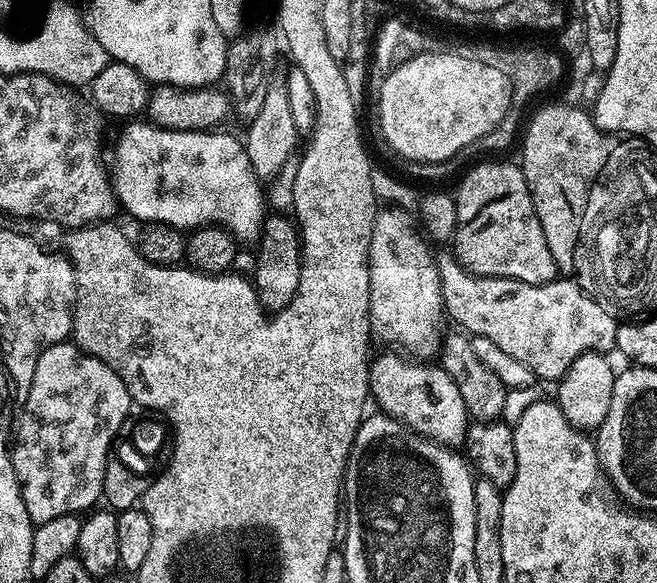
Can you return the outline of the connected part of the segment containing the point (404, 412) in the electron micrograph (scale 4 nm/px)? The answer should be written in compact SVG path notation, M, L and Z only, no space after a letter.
M384 352L368 365L368 390L374 404L376 400L380 407L377 409L383 415L394 417L399 424L411 428L419 436L427 436L439 444L463 445L470 417L466 402L462 402L462 394L458 394L458 386L454 386L454 378L450 378L439 363L417 362L400 356Z

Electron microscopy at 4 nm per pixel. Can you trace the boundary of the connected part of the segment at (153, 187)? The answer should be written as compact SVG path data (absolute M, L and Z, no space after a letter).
M128 122L123 125L124 128L120 132L120 137L116 140L116 149L112 152L112 170L110 166L110 185L112 193L116 195L117 205L121 209L124 208L132 216L144 220L148 224L169 224L181 230L195 230L205 226L221 226L228 229L237 241L244 240L255 241L260 235L260 225L264 222L266 215L266 194L262 187L261 181L250 166L250 158L248 151L244 149L243 143L239 139L235 140L230 133L225 130L209 130L206 132L179 132L178 130L166 130L158 127L157 124L151 122L143 122L144 124L136 124L140 122Z

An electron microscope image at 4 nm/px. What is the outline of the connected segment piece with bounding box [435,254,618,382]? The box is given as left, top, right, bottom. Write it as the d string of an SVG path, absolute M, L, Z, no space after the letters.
M452 254L437 255L435 261L447 319L452 319L465 333L490 338L494 346L511 354L522 366L530 366L541 381L559 381L581 352L608 354L616 348L617 317L600 301L587 296L575 279L557 278L549 284L527 284L510 278L476 276L463 268Z

